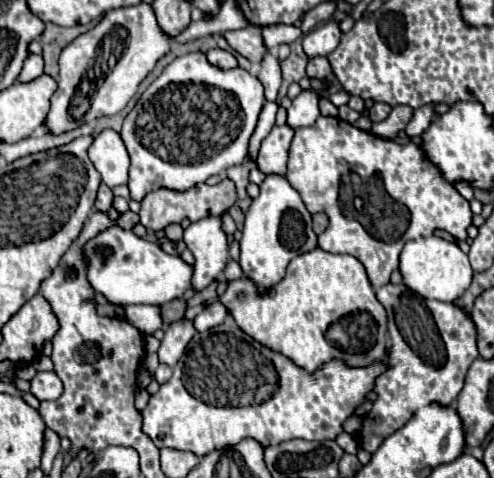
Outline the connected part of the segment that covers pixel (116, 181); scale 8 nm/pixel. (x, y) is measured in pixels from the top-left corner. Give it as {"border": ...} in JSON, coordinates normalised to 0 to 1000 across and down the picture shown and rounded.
{"border":[[[206,274],[190,287],[186,308],[178,312],[182,337],[202,358],[206,379],[227,395],[259,379],[263,328],[235,274]]]}

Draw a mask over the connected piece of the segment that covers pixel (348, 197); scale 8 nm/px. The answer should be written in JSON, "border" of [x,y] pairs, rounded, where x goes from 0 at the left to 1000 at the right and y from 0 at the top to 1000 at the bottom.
{"border":[[[644,245],[636,262],[595,274],[579,374],[607,404],[628,446],[656,441],[668,458],[664,479],[644,496],[644,513],[668,529],[704,529],[729,542],[745,567],[757,605],[781,596],[798,563],[806,563],[806,533],[822,504],[870,496],[879,479],[899,479],[931,504],[943,504],[943,475],[955,467],[947,421],[895,374],[887,354],[854,328],[846,303],[806,303],[745,274],[721,270],[684,245]]]}

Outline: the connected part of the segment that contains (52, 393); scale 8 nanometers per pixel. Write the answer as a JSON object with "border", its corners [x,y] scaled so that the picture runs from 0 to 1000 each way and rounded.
{"border":[[[81,776],[81,780],[73,780],[73,789],[61,797],[61,822],[65,822],[77,839],[117,835],[121,822],[126,822],[126,801],[121,801],[121,793],[117,793],[113,780]]]}

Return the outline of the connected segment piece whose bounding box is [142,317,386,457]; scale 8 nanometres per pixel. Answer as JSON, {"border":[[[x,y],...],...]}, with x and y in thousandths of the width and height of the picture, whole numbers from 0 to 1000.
{"border":[[[462,663],[449,680],[425,688],[425,692],[413,692],[413,697],[397,697],[397,701],[389,705],[389,713],[385,713],[381,726],[377,726],[377,738],[372,738],[368,751],[356,759],[352,785],[344,789],[344,797],[332,801],[332,805],[324,805],[324,818],[320,818],[316,826],[304,831],[296,856],[287,860],[287,868],[291,868],[291,906],[312,923],[316,935],[372,939],[372,944],[397,948],[401,956],[417,952],[417,948],[429,944],[429,939],[453,939],[457,931],[478,931],[482,923],[490,923],[490,918],[498,918],[498,914],[514,914],[514,918],[526,923],[534,935],[543,935],[543,931],[563,931],[563,927],[575,927],[575,923],[587,923],[587,918],[623,918],[623,923],[680,918],[680,914],[692,906],[692,885],[696,885],[696,881],[713,868],[713,860],[737,839],[741,822],[753,818],[757,793],[761,793],[777,772],[781,772],[781,759],[777,759],[777,755],[773,755],[773,759],[757,759],[757,764],[749,764],[749,768],[741,768],[741,772],[709,772],[709,768],[700,768],[692,755],[668,755],[668,759],[660,759],[648,776],[640,776],[636,785],[628,785],[623,776],[599,768],[583,747],[575,747],[575,743],[567,743],[567,738],[559,738],[559,734],[551,734],[551,730],[543,730],[543,726],[534,726],[534,722],[526,722],[526,718],[514,713],[510,705],[502,705],[502,701],[478,680],[478,672],[474,672],[470,663]]]}

